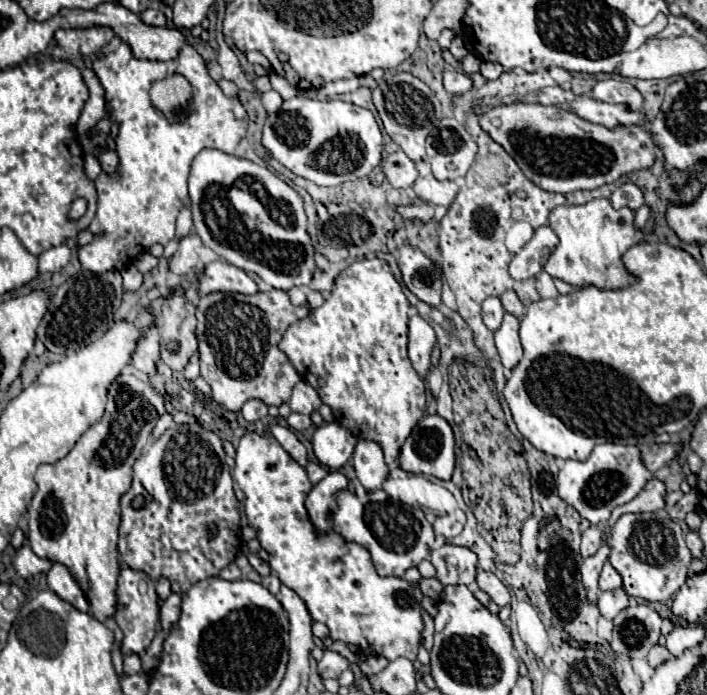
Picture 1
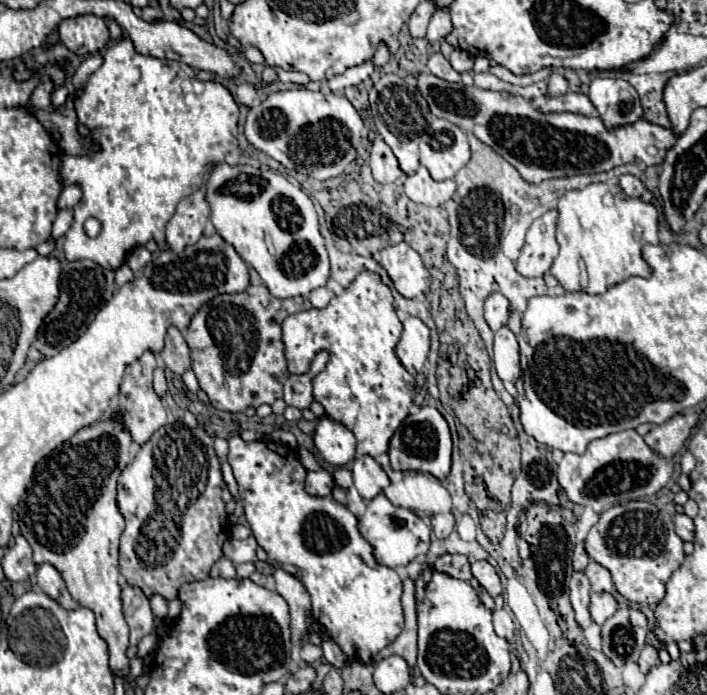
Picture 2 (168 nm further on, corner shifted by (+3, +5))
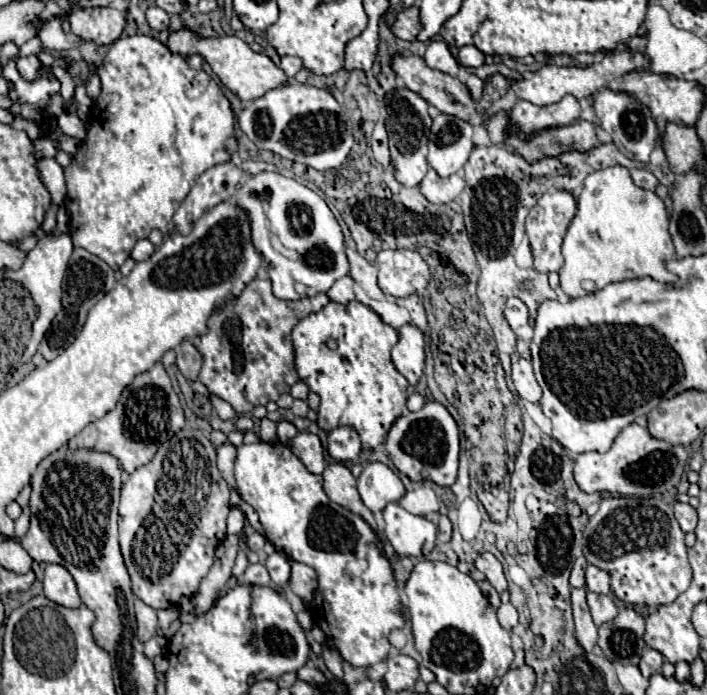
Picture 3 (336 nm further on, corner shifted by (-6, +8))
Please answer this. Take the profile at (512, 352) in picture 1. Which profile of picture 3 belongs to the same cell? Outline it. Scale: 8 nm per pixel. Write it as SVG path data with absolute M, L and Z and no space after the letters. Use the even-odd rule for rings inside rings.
M523 356L517 358L517 362L511 366L511 378L515 384L515 390L521 398L539 404L539 396L541 396L541 388L533 376L533 368L531 362L525 360Z

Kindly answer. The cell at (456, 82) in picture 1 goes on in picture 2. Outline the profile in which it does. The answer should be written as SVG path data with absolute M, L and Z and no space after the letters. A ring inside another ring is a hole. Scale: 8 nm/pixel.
M432 53L432 55L428 57L426 67L428 67L428 71L430 71L432 75L436 75L436 77L440 77L440 79L444 79L444 81L452 81L452 83L458 83L458 81L460 81L460 73L452 69L452 65L444 59L442 53Z

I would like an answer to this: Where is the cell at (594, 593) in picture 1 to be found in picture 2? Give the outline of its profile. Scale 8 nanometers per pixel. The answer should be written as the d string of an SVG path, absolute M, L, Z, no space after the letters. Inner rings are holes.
M574 573L570 579L570 603L572 609L576 613L576 623L586 629L592 619L588 613L588 605L590 605L590 583L586 579L584 573Z

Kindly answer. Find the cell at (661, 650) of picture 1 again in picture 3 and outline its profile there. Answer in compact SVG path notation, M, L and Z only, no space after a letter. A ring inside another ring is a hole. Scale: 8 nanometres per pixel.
M647 648L641 656L641 662L639 662L639 670L643 672L643 676L653 676L655 672L661 670L661 664L663 664L663 654L661 652L655 652L653 648Z

